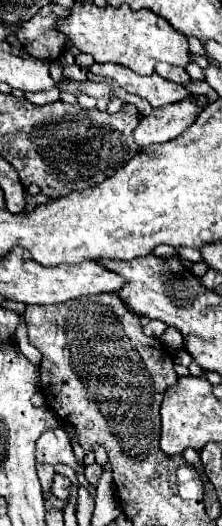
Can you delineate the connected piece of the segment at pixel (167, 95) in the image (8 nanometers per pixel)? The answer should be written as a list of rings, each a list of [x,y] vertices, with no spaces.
[[[92,64],[90,72],[96,76],[108,76],[108,78],[116,80],[126,92],[146,98],[154,108],[174,104],[184,98],[192,98],[192,94],[180,84],[164,80],[158,74],[138,76],[136,72],[132,72],[120,64]]]

